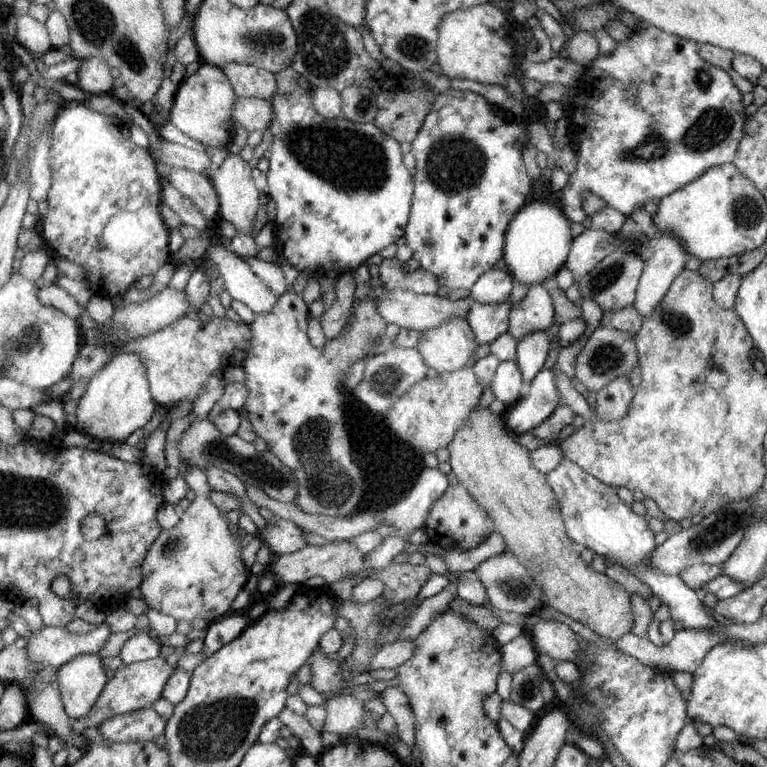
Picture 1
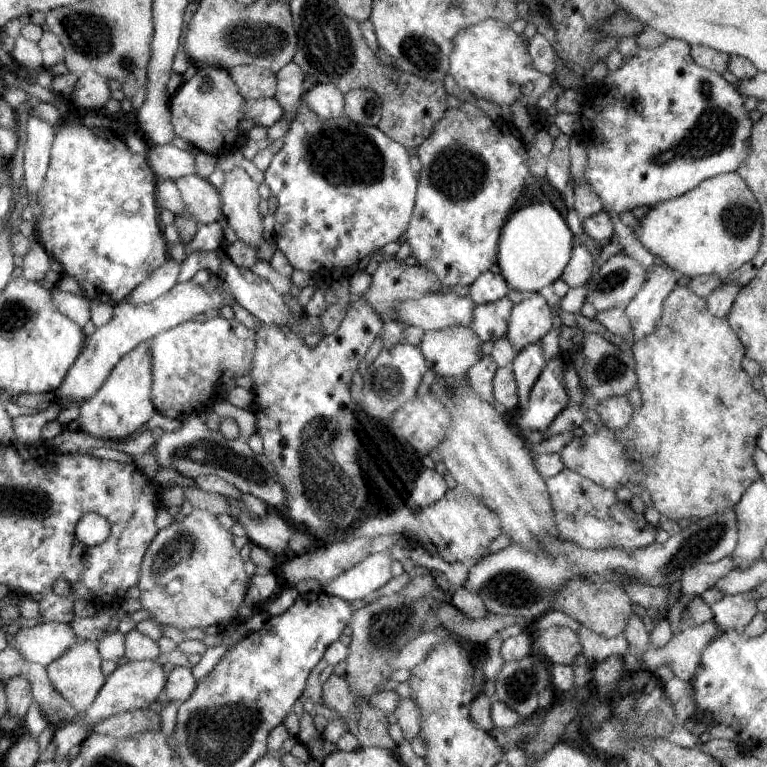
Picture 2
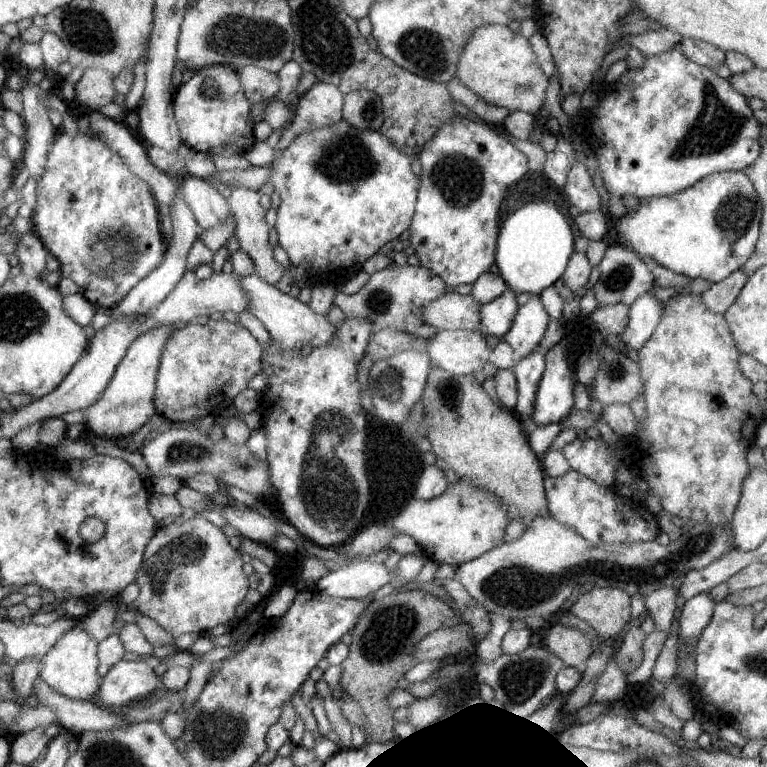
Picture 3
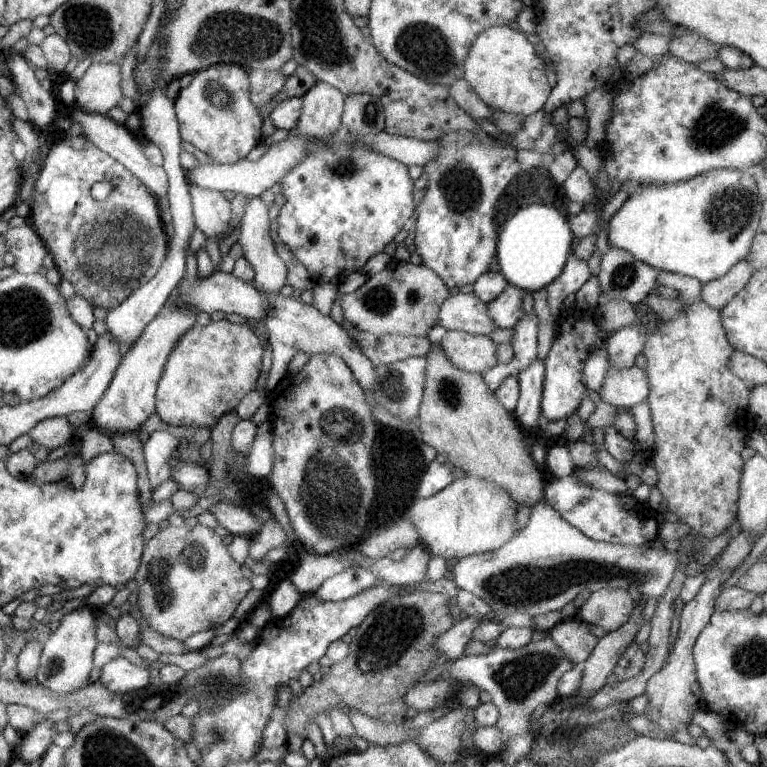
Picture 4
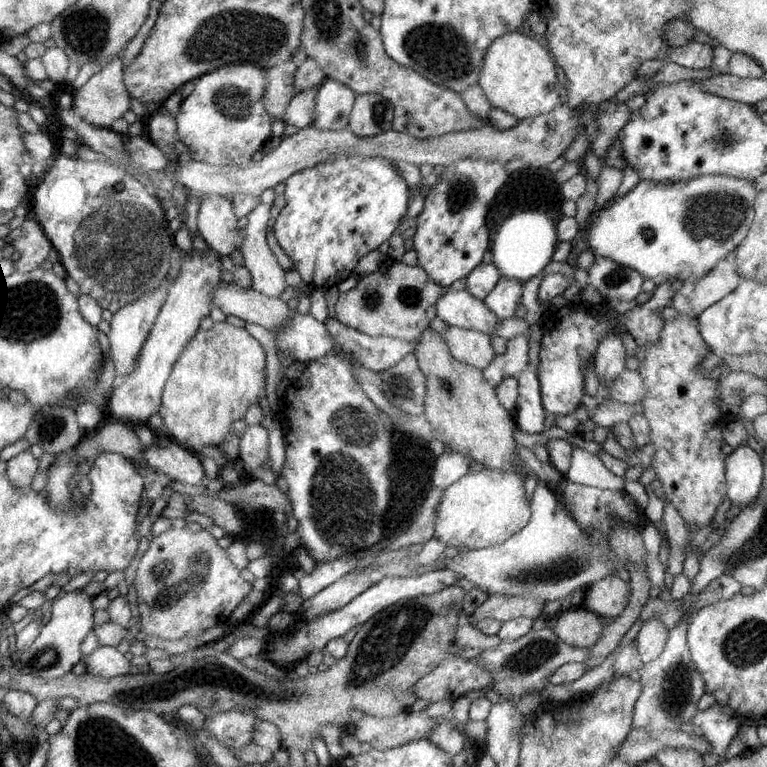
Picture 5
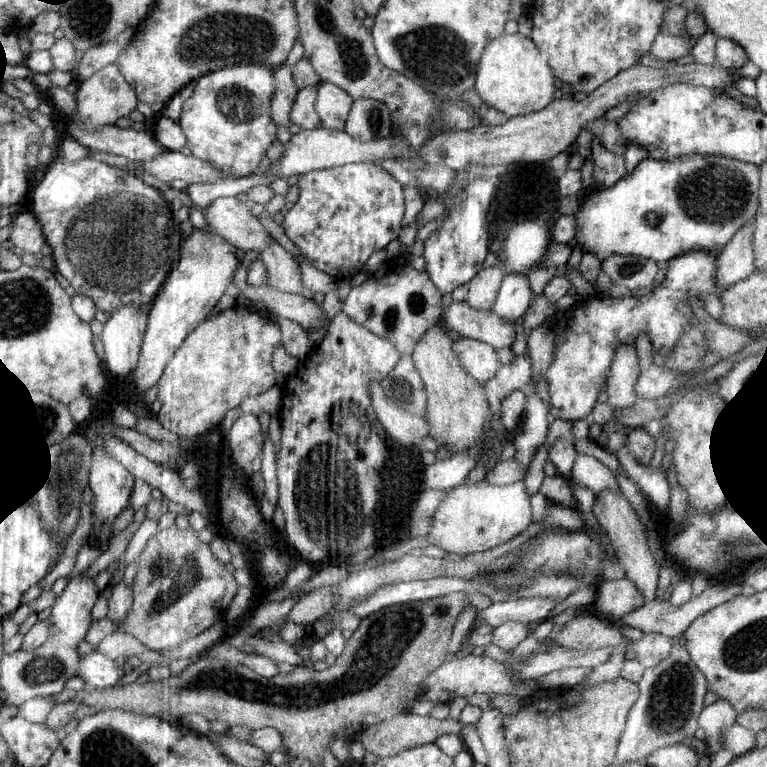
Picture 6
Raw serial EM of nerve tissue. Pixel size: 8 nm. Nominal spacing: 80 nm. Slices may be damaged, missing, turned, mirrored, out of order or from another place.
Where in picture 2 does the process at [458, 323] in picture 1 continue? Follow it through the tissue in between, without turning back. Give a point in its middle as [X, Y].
[451, 352]

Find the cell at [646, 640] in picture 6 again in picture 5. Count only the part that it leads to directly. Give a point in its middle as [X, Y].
[652, 639]

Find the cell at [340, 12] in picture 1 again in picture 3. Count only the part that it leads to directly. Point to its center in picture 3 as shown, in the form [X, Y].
[358, 2]

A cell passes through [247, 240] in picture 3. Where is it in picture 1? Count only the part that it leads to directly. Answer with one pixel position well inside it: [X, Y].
[239, 195]

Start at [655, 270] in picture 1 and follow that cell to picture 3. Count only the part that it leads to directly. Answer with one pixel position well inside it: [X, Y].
[645, 314]

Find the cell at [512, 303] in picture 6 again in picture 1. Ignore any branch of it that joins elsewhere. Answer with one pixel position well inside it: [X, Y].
[490, 322]

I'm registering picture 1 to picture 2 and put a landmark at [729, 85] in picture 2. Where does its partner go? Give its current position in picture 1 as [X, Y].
[731, 79]

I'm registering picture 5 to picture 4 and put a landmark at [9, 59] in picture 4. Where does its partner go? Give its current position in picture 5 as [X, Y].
[6, 71]

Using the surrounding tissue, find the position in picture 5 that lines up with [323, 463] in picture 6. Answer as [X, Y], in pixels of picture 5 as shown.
[340, 471]

